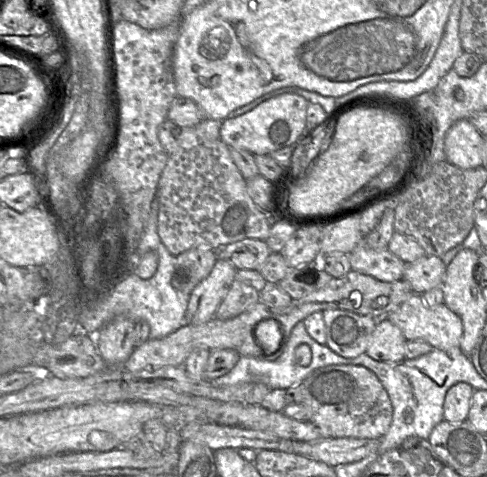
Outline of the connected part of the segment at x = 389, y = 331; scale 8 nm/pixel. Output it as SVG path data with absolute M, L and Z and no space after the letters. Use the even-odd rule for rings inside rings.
M388 319L377 320L365 352L381 362L401 362L405 357L407 340L401 330Z

